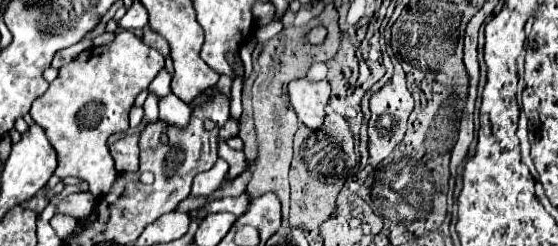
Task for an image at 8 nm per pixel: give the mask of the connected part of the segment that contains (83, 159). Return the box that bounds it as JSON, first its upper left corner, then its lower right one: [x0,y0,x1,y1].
[31,31,165,195]

